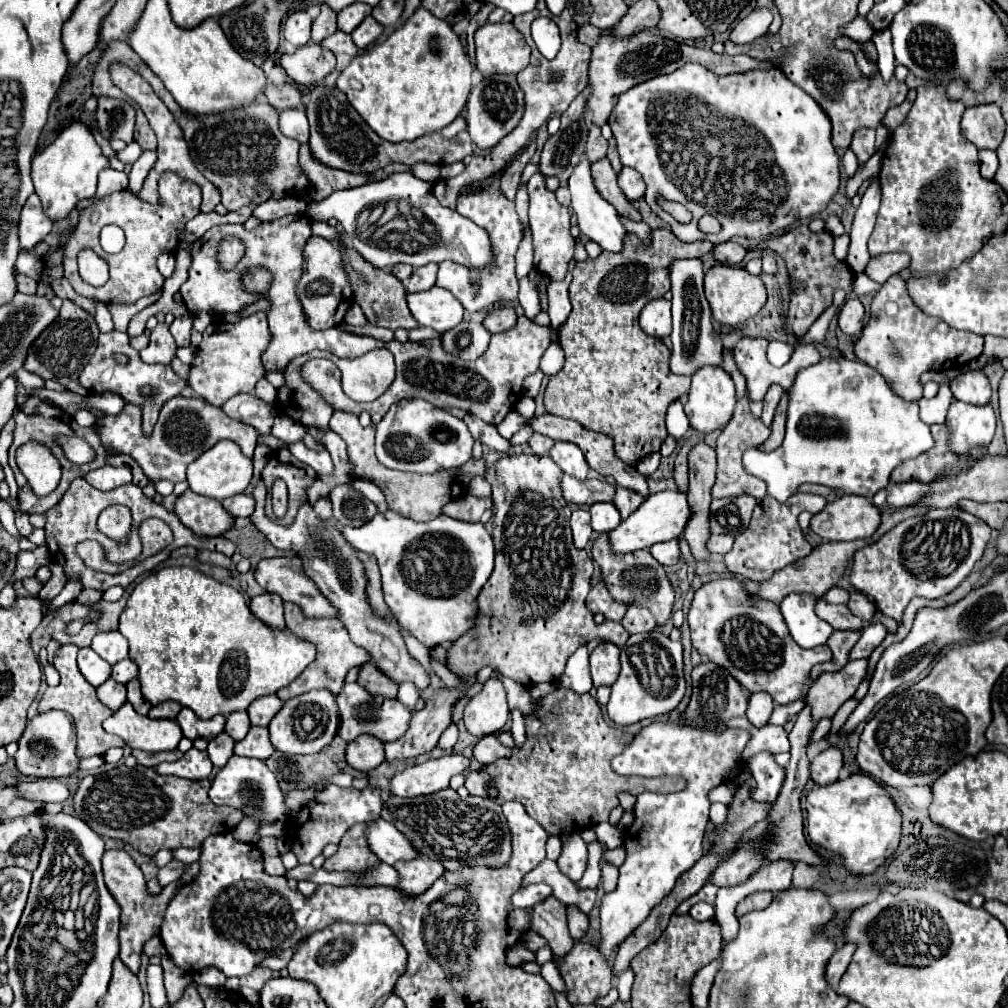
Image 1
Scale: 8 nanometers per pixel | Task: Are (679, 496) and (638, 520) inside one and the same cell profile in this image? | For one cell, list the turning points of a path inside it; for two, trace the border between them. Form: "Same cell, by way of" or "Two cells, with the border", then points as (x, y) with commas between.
Same cell, by way of (660, 513)

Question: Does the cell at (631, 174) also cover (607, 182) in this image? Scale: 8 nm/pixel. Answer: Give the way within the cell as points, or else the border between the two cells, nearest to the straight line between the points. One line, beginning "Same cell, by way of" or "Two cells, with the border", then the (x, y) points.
Two cells, with the border (618, 174), (619, 187), (621, 188), (621, 191), (623, 191), (623, 193), (625, 194), (625, 197), (627, 197), (627, 199), (631, 202)

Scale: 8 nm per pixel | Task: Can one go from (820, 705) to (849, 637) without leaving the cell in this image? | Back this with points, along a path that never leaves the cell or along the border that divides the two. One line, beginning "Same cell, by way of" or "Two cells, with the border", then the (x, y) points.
Two cells, with the border (814, 682), (823, 673), (840, 671), (850, 660)

